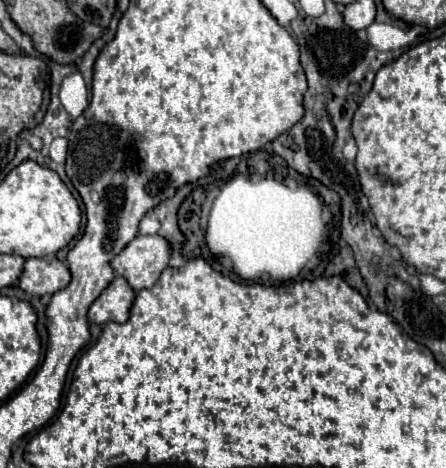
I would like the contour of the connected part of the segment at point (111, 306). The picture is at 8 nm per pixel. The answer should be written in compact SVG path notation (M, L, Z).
M116 276L112 284L98 296L98 300L88 310L88 320L92 324L106 322L126 322L130 316L130 308L134 304L136 292L122 276Z

